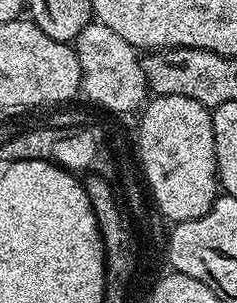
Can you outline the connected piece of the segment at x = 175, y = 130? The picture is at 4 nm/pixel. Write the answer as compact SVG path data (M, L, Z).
M180 94L154 96L141 111L140 119L137 122L137 138L136 160L140 165L140 172L144 177L144 184L149 195L154 195L155 206L174 224L183 224L208 214L208 210L220 195L211 109L205 108L192 98L184 98Z

